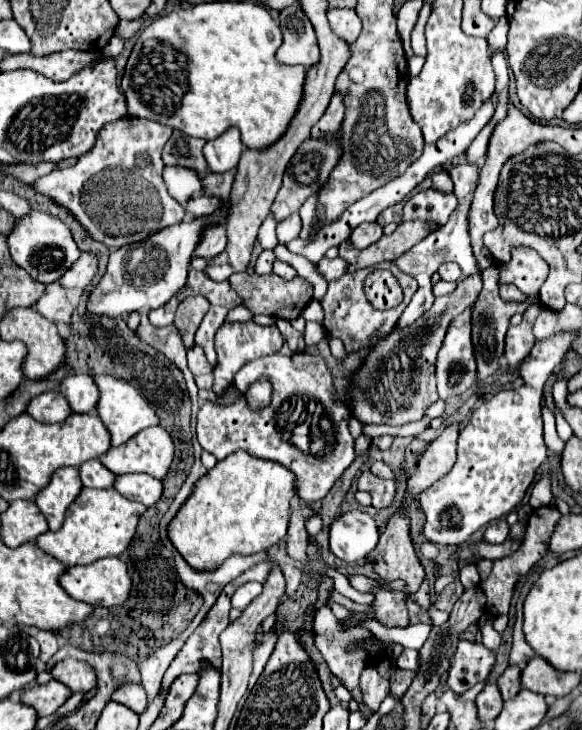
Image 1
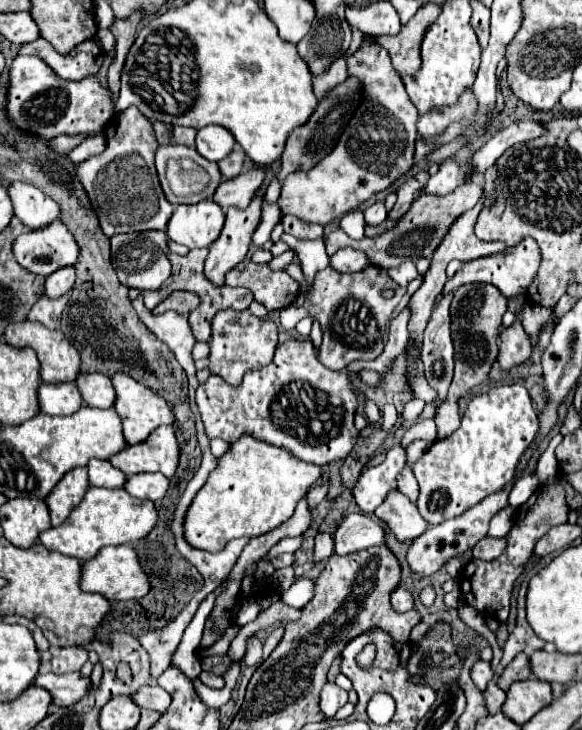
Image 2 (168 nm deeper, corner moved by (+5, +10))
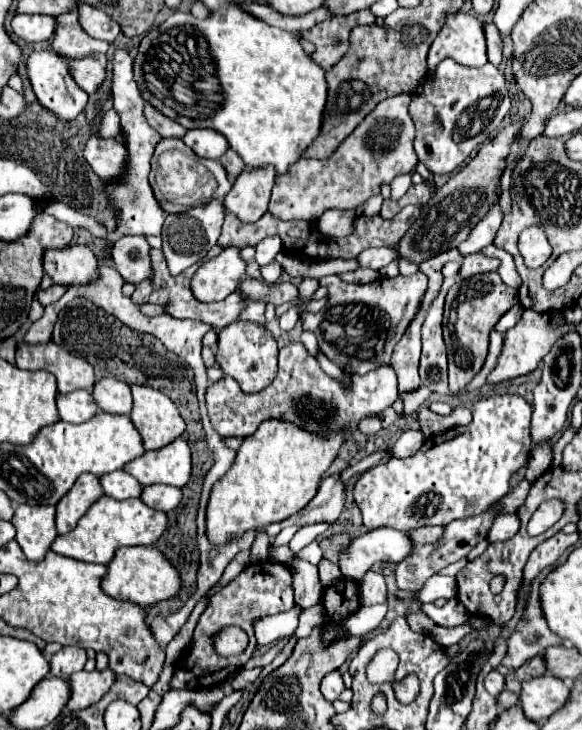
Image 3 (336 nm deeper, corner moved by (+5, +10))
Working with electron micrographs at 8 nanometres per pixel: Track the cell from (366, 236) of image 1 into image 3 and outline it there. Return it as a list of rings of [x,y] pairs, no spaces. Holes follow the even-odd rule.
[[[328,210],[320,216],[318,224],[322,234],[328,236],[348,236],[352,232],[352,222],[354,222],[356,214],[352,210]]]

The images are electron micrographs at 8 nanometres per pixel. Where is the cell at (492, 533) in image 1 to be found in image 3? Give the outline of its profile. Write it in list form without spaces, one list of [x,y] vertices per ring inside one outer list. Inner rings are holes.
[[[502,514],[492,522],[492,528],[488,532],[488,542],[508,540],[516,534],[518,528],[520,528],[520,520],[516,518],[516,514]]]

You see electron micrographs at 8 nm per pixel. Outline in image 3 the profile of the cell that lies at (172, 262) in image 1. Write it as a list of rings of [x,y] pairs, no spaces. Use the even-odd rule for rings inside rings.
[[[122,236],[112,250],[112,260],[116,270],[122,274],[126,282],[140,284],[148,274],[152,274],[150,258],[148,258],[150,246],[146,244],[144,236]]]

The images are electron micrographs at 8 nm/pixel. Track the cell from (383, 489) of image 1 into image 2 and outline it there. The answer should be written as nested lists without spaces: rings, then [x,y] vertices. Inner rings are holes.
[[[390,490],[386,500],[376,508],[374,514],[384,520],[390,532],[402,542],[418,538],[428,528],[418,508],[398,490]]]

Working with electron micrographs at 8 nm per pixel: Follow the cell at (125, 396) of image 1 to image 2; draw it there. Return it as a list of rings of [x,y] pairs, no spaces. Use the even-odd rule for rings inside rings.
[[[114,374],[112,386],[116,392],[114,410],[122,420],[122,434],[128,444],[142,442],[156,426],[174,422],[164,398],[144,388],[128,374]]]

